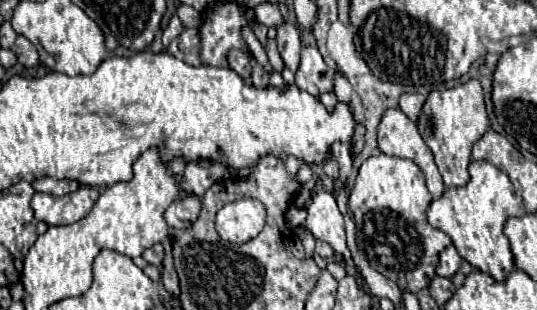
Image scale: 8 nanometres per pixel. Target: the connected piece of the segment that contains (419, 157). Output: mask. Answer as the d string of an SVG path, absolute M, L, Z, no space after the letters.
M400 108L386 110L386 114L382 116L382 122L378 126L378 146L388 156L414 160L424 172L428 190L434 200L442 196L444 182L434 164L432 150L422 140L416 124Z

